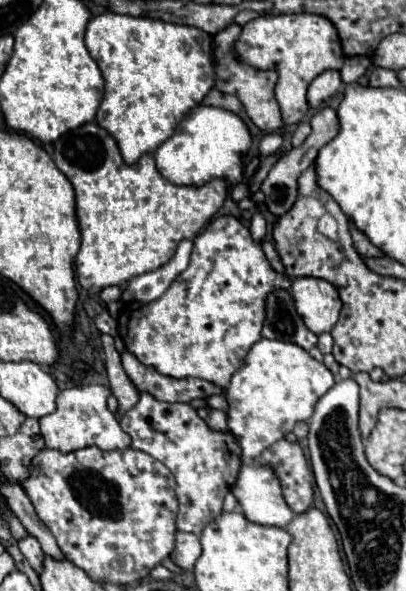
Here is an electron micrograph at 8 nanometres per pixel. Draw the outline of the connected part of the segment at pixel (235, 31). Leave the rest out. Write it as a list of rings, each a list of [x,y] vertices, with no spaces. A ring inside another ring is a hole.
[[[231,24],[225,30],[217,32],[213,36],[213,54],[215,54],[215,88],[225,92],[225,94],[233,94],[241,100],[247,116],[251,118],[251,122],[265,130],[265,132],[275,132],[283,126],[281,120],[281,110],[277,106],[275,100],[275,84],[277,84],[277,70],[253,70],[253,66],[245,66],[243,62],[237,62],[237,58],[233,58],[233,42],[237,42],[237,38],[241,36],[241,26],[239,24]]]

